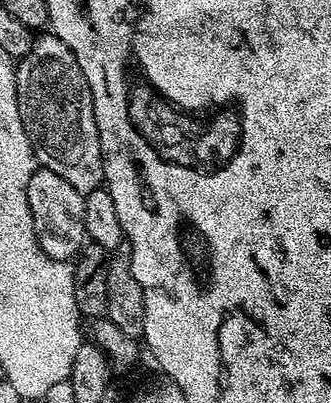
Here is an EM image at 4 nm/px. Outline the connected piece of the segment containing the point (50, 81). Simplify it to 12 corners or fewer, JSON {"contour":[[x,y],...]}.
{"contour":[[44,33],[16,66],[31,137],[91,192],[106,182],[92,89]]}

